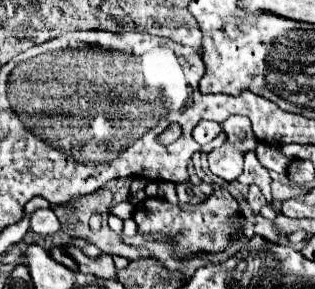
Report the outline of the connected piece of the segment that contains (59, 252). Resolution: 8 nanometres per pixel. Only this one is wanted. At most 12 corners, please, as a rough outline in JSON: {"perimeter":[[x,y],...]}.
{"perimeter":[[53,246],[51,256],[71,270],[77,270],[77,262],[63,250]]}

